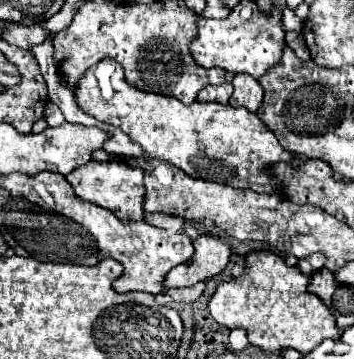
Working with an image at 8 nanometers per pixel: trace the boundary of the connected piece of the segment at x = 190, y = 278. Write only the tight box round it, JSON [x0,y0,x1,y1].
[166,234,232,288]

